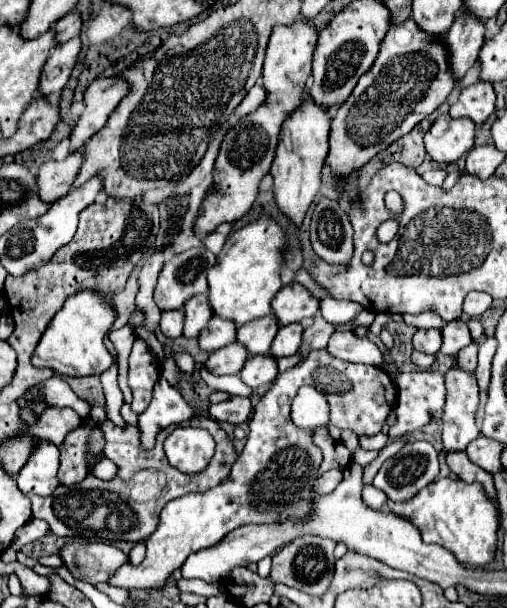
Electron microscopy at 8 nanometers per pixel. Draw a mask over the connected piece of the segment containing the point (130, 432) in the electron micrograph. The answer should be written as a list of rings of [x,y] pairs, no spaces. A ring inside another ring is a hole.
[[[194,417],[188,423],[182,425],[196,425],[206,429],[208,433],[216,433],[216,455],[212,457],[206,471],[200,475],[184,475],[178,469],[174,469],[166,455],[164,455],[164,441],[176,427],[166,427],[160,431],[156,439],[156,447],[152,451],[140,451],[138,441],[138,427],[128,425],[126,429],[116,427],[112,421],[104,421],[100,429],[106,435],[106,447],[104,455],[112,459],[118,465],[118,475],[112,481],[100,481],[96,477],[86,477],[84,481],[70,485],[70,487],[58,487],[54,495],[42,499],[40,495],[30,493],[28,499],[32,501],[32,515],[42,519],[42,513],[50,513],[48,523],[52,525],[52,533],[60,537],[76,537],[84,541],[146,541],[158,527],[158,517],[164,505],[176,497],[182,497],[190,491],[206,491],[210,487],[216,487],[224,477],[228,477],[228,471],[238,459],[238,453],[234,449],[234,443],[226,435],[226,431],[218,425],[218,421],[210,417]]]

